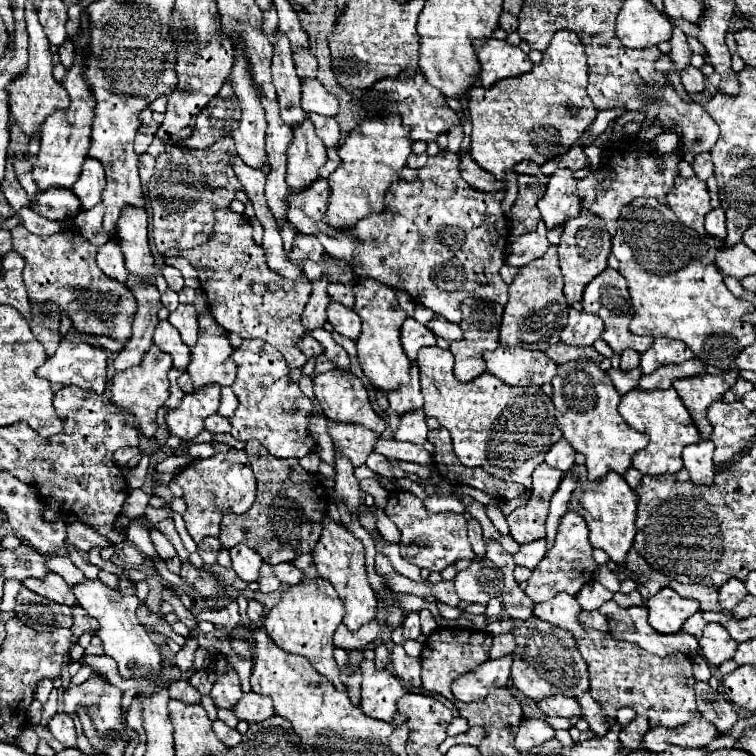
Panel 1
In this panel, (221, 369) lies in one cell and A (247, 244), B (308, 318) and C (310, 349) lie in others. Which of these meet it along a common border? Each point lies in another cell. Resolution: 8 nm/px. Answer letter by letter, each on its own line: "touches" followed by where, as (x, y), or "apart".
A: touches (217, 322)
B: apart
C: apart

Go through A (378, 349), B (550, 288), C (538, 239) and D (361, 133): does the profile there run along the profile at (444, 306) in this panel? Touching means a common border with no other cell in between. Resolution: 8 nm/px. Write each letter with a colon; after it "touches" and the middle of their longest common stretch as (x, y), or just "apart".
A: touches (379, 281)
B: touches (508, 296)
C: touches (505, 250)
D: touches (374, 212)

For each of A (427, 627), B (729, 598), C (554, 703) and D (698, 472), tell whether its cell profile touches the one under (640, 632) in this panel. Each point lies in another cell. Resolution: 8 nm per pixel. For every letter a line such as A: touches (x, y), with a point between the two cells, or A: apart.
A: apart
B: apart
C: apart
D: apart

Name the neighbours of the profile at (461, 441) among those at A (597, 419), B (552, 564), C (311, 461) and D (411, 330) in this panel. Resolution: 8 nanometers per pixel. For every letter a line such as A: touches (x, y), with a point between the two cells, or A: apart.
A: touches (555, 417)
B: apart
C: apart
D: touches (421, 348)

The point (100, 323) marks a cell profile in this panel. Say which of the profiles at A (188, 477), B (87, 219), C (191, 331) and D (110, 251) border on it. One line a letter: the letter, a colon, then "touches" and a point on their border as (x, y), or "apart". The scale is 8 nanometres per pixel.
A: apart
B: touches (85, 237)
C: apart
D: touches (103, 271)

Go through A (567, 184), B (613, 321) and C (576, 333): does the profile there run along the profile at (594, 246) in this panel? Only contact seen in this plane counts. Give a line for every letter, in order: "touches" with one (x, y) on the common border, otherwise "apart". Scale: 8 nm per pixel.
A: touches (574, 217)
B: touches (588, 283)
C: touches (576, 309)

